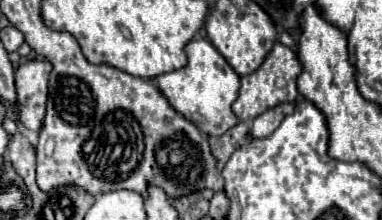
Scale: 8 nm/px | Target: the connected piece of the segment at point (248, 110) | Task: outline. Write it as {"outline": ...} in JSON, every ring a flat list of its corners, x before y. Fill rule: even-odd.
{"outline":[[276,43,272,47,272,51,268,53,268,57,264,59,264,63,254,73,240,77,240,93,238,93,238,99,232,103,234,115,240,121,252,121,258,115,262,115,264,111,268,111,280,103,292,103,298,97,296,79,298,79,300,71,302,71,302,65,300,65,296,53,292,53,282,43]]}

